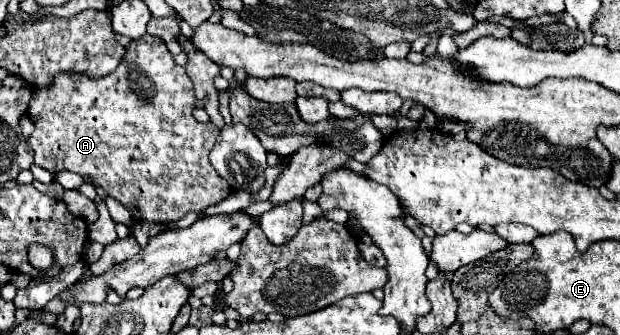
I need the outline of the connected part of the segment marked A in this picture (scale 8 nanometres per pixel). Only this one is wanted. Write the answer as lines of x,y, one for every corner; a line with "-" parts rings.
145,33
131,41
123,63
119,63
111,75
103,79
59,75
51,87
35,89
27,111
29,119
35,123
29,145
39,167
49,169
51,173
67,169
89,175
131,211
133,221
173,223
191,211
199,213
209,205
223,201
231,191
229,183
223,181
209,163
209,153
219,137
219,129
211,123
199,123
193,117
193,107
195,89
185,69
173,61
163,39

